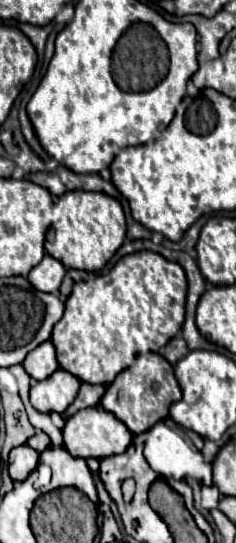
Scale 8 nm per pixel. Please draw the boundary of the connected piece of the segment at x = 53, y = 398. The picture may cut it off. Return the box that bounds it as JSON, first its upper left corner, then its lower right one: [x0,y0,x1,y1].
[30,369,80,413]

